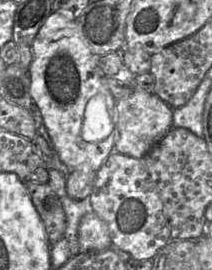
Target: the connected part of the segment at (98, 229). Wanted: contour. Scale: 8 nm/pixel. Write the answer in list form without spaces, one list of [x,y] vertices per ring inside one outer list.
[[[93,211],[80,220],[78,241],[81,252],[103,251],[112,246],[108,225]]]

